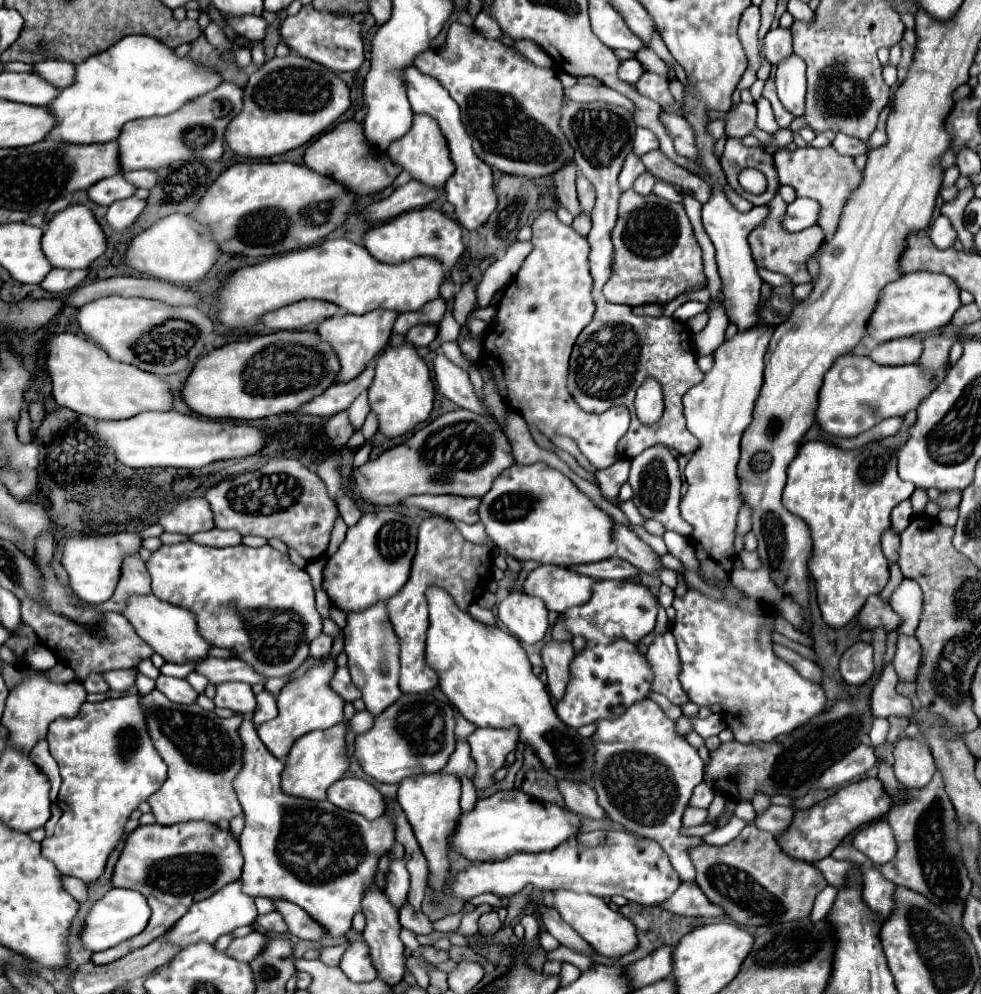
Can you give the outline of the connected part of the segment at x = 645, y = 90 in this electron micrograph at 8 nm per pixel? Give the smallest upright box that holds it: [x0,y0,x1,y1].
[635,72,675,108]

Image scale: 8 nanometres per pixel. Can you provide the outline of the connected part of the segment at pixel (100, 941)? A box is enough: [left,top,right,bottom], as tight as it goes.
[83,888,151,952]

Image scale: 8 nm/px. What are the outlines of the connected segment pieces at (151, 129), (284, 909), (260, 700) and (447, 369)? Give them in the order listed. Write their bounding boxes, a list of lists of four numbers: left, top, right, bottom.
[[119,82,243,172],[273,898,325,940],[253,690,277,726],[433,354,487,414]]

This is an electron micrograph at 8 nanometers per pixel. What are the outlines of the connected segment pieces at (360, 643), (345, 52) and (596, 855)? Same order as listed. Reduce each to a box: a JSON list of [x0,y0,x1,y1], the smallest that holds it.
[[345,602,399,716],[281,4,365,72],[451,830,681,906]]

